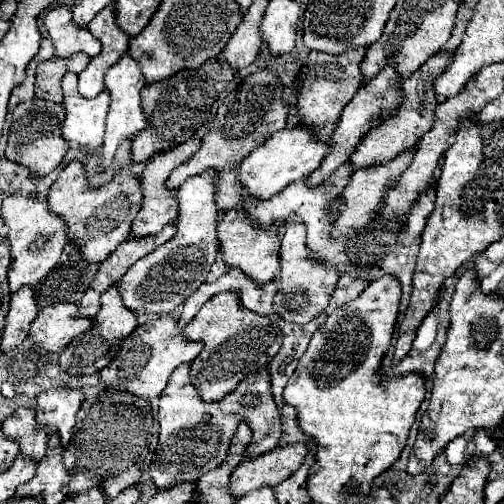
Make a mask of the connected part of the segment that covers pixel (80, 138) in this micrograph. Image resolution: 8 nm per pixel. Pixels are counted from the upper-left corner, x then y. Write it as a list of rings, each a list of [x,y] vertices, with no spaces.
[[[65,74],[63,80],[65,122],[63,138],[71,146],[81,146],[87,152],[97,152],[103,144],[105,116],[109,108],[109,94],[101,92],[97,98],[83,98],[77,92],[77,74]]]

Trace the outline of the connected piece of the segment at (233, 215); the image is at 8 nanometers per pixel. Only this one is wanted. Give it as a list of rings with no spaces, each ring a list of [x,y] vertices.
[[[233,208],[233,210],[225,212],[221,222],[217,224],[217,238],[221,242],[219,252],[223,254],[225,266],[239,268],[257,286],[263,286],[269,280],[275,280],[275,276],[279,274],[279,264],[277,264],[279,232],[277,232],[277,228],[273,228],[273,232],[253,232],[253,228],[249,228],[249,224],[245,224],[245,212]]]

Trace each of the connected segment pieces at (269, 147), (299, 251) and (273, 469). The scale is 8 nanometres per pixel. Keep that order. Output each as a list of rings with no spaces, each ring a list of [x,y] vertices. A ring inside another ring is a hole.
[[[295,126],[295,128],[285,128],[281,132],[275,132],[263,146],[253,150],[237,170],[237,180],[239,186],[245,190],[247,198],[255,200],[269,200],[289,184],[309,176],[319,164],[325,152],[329,150],[329,144],[319,142],[313,132],[305,126]]]
[[[297,216],[289,218],[289,224],[285,224],[285,234],[281,238],[281,252],[279,252],[279,264],[281,264],[281,276],[279,276],[279,290],[275,294],[273,310],[279,316],[303,316],[305,322],[295,324],[307,324],[319,314],[323,314],[329,296],[333,294],[333,288],[337,284],[339,274],[335,270],[321,268],[315,264],[315,260],[305,250],[305,226]]]
[[[293,444],[293,446],[279,446],[265,456],[243,460],[231,474],[229,490],[235,500],[245,496],[251,490],[269,486],[275,488],[285,478],[289,478],[303,462],[307,454],[305,444]]]

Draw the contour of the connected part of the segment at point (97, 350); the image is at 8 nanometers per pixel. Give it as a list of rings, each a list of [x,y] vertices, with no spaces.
[[[113,286],[113,290],[109,288],[103,296],[101,296],[101,310],[95,316],[95,324],[83,332],[81,336],[73,338],[65,350],[59,354],[59,366],[61,370],[65,370],[69,376],[85,376],[85,374],[95,374],[101,368],[105,368],[111,358],[117,354],[123,338],[127,338],[137,326],[135,314],[129,312],[117,292],[117,288]]]

